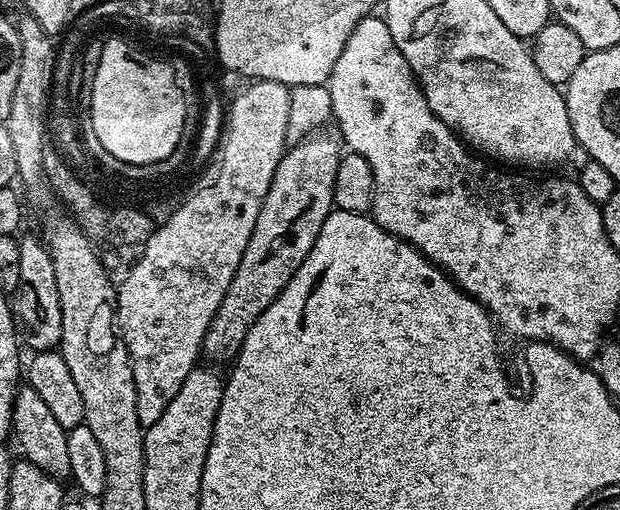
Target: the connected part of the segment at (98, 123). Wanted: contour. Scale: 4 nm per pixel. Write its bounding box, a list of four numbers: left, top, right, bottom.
[90,37,190,164]

